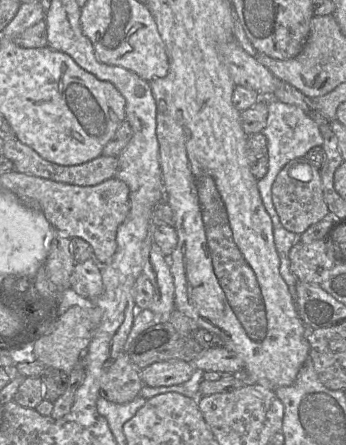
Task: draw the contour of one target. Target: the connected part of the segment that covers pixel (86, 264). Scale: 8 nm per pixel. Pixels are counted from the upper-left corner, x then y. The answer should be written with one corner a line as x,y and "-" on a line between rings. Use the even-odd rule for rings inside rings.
94,259
75,263
70,287
81,297
95,301
103,292
101,269

